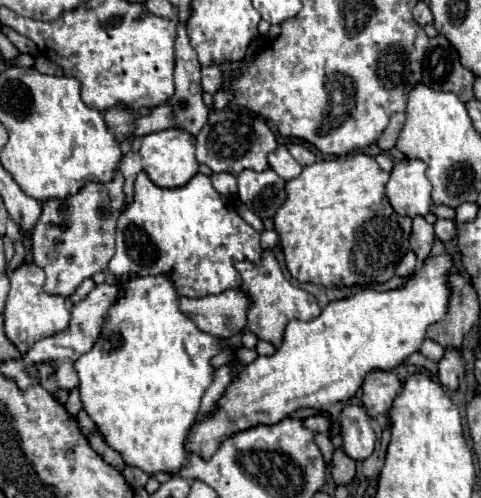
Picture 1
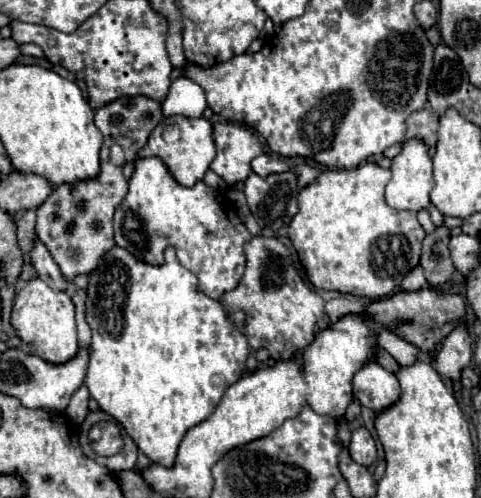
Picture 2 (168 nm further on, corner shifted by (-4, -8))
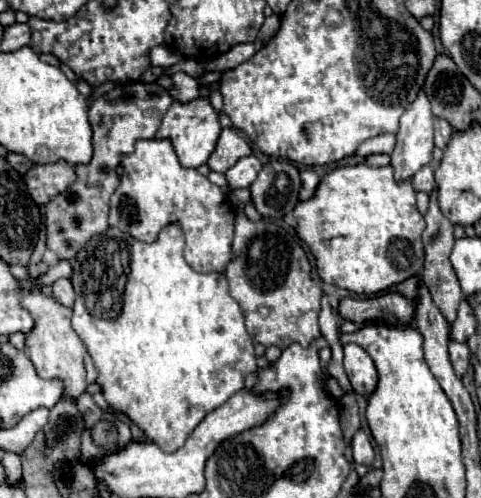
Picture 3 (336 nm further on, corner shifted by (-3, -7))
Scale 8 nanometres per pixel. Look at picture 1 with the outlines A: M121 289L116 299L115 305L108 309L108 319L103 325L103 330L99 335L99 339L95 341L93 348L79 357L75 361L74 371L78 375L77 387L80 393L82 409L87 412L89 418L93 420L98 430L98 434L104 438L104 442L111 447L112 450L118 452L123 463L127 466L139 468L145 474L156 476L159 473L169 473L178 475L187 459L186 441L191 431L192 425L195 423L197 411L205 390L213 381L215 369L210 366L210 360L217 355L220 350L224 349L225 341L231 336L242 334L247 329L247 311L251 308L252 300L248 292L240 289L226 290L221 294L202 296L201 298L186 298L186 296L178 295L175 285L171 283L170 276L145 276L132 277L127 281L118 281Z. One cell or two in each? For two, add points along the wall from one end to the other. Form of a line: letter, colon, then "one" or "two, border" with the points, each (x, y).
A: two, border (178, 295), (178, 307), (198, 329), (225, 340)

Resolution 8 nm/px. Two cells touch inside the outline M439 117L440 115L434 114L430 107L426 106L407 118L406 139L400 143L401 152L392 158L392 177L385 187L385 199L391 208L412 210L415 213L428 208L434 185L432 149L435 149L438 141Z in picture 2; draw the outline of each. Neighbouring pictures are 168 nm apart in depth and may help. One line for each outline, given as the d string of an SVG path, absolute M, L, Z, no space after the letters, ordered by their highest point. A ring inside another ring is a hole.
M429 106L413 112L406 121L406 138L420 138L423 143L435 149L438 141L440 115L434 114Z
M415 137L403 139L400 145L401 152L392 158L392 177L385 187L385 199L391 208L417 213L430 204L430 192L434 185L432 149L423 140Z

